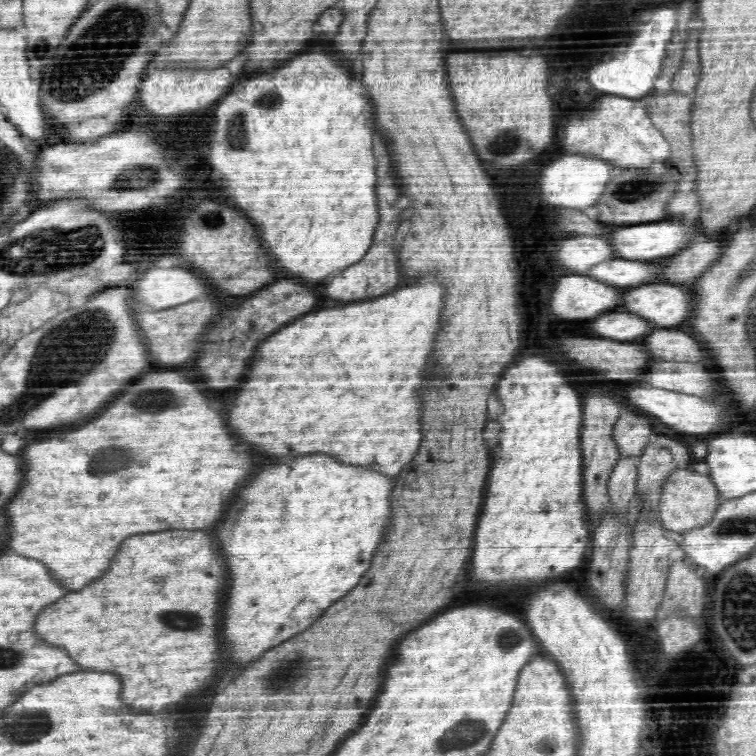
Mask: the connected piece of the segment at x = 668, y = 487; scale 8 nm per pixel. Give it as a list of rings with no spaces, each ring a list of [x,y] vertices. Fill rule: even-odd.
[[[678,468],[668,474],[660,492],[660,500],[655,507],[658,508],[658,516],[662,519],[666,529],[686,533],[701,529],[713,520],[714,514],[722,503],[720,498],[721,491],[709,475],[698,474],[690,468]]]

